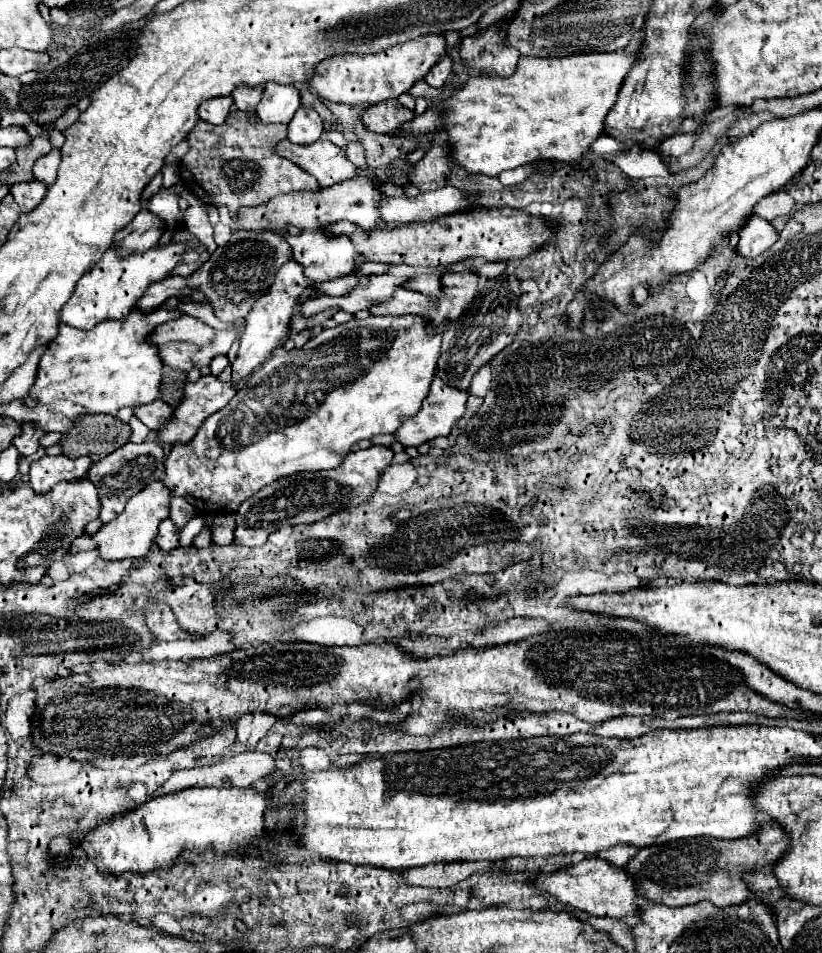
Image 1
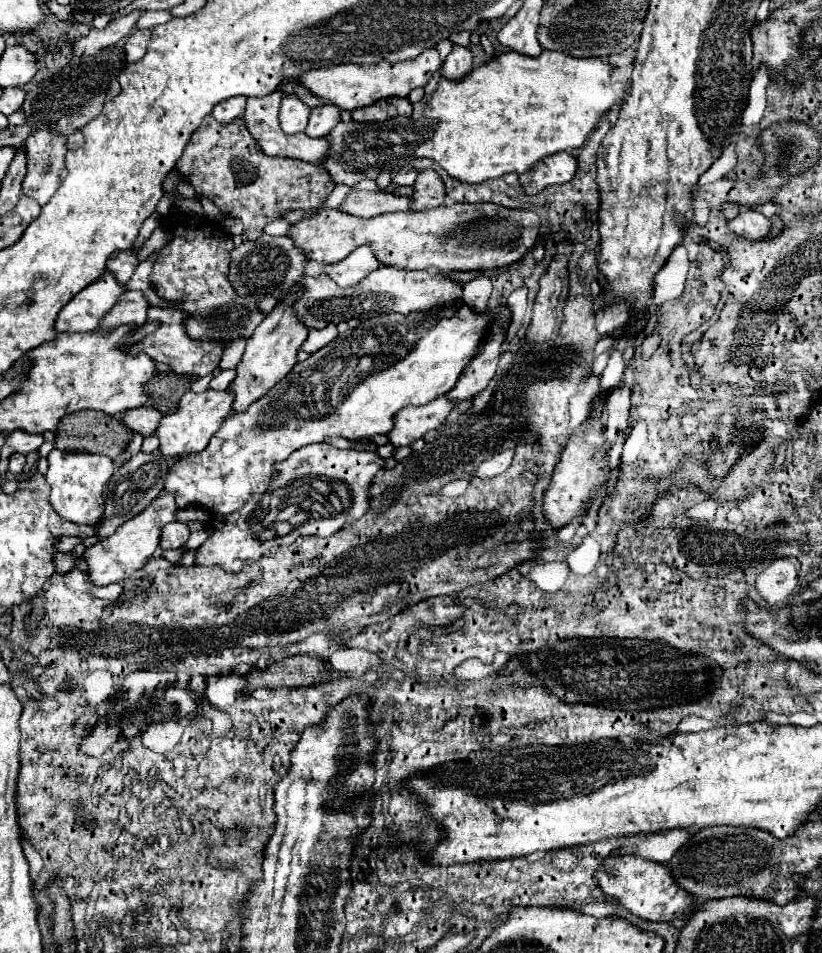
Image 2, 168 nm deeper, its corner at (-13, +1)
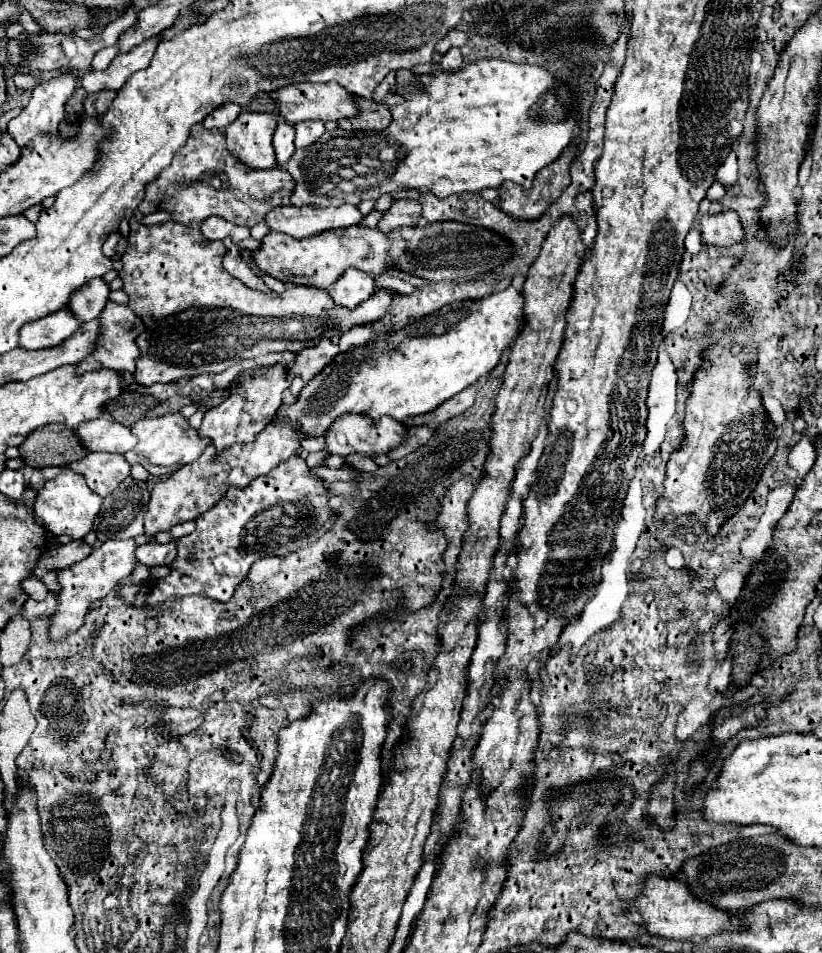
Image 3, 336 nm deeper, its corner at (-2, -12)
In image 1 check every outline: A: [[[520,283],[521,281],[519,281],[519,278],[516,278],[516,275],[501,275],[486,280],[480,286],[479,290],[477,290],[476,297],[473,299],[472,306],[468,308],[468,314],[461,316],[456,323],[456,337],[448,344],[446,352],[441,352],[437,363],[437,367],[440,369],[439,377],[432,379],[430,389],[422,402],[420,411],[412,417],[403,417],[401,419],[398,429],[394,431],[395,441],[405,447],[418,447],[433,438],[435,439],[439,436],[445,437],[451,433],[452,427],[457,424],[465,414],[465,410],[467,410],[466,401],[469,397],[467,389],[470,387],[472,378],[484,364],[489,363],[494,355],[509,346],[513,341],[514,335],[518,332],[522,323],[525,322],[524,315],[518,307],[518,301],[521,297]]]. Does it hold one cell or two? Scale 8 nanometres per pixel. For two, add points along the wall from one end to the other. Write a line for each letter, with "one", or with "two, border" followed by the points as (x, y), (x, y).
A: two, border (439, 376), (452, 387), (466, 391)

